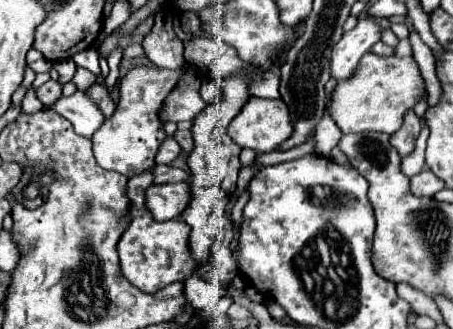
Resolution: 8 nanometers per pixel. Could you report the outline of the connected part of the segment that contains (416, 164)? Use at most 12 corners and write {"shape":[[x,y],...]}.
{"shape":[[424,124],[415,150],[403,158],[403,172],[409,178],[425,168],[429,130]]}

